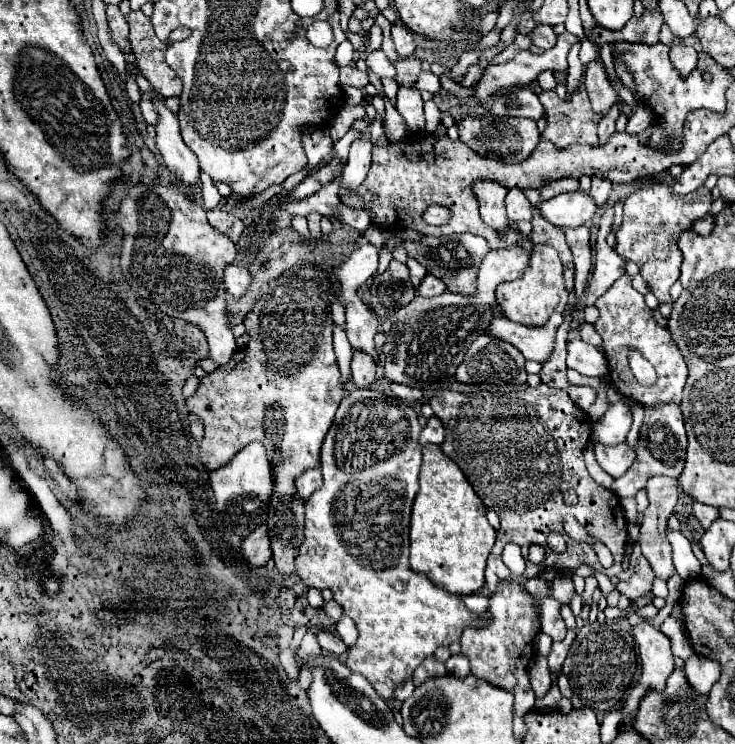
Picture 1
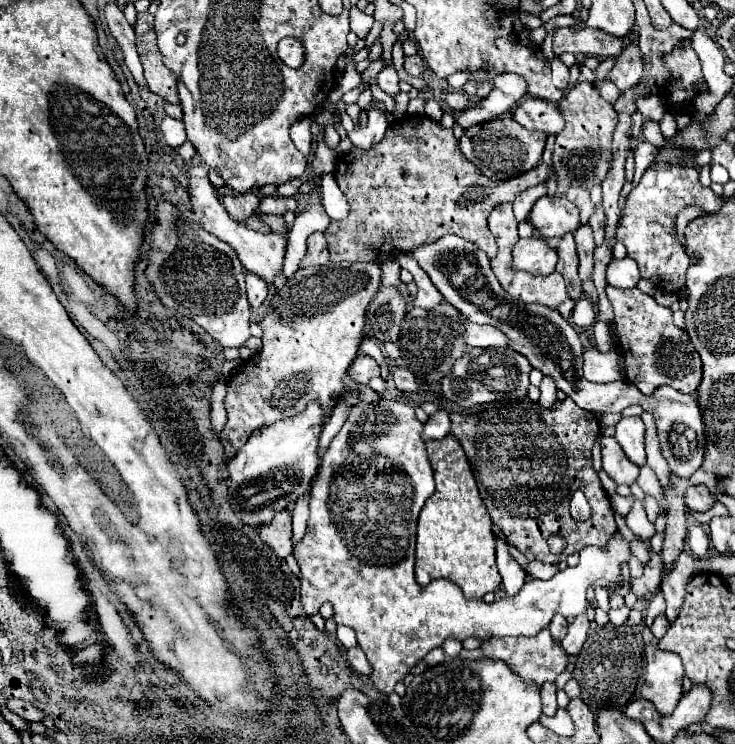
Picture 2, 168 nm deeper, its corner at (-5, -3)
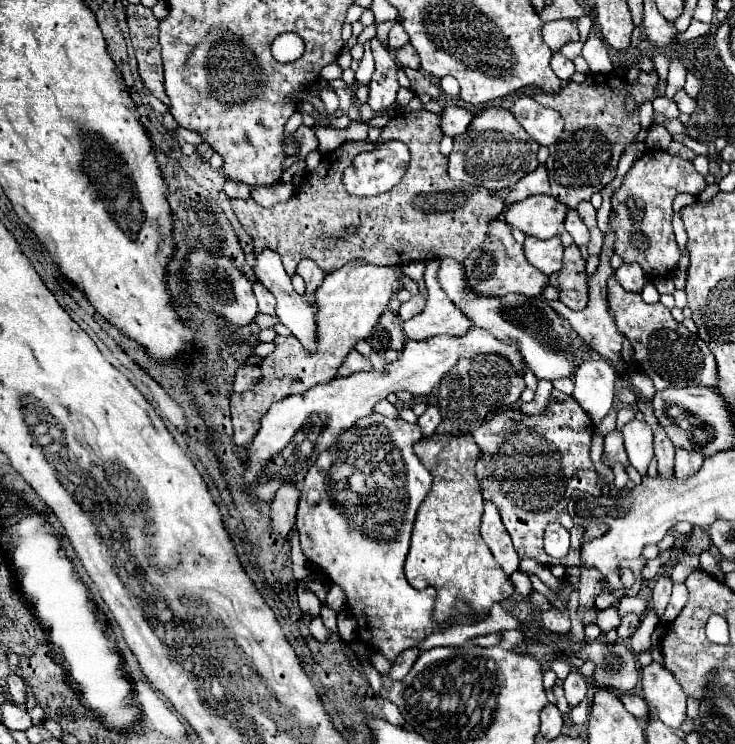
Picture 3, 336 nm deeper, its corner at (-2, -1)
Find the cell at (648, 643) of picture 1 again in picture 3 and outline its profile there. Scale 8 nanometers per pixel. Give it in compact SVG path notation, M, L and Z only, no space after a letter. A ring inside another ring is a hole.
M652 662L642 670L642 692L648 710L666 726L680 728L686 720L686 694L664 666Z

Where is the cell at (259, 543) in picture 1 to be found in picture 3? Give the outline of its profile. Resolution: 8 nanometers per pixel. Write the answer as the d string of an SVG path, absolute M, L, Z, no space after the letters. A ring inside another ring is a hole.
M286 482L284 486L280 486L280 490L276 492L272 500L272 530L274 532L286 536L292 530L292 526L296 524L298 498L300 498L300 492L296 484Z

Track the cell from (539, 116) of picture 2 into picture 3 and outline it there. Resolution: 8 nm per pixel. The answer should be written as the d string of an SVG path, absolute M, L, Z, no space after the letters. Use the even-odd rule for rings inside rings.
M522 96L520 100L516 100L510 112L530 134L530 138L540 142L542 146L550 146L552 142L556 142L560 130L564 128L564 118L560 118L560 114L556 114L554 110L538 104L532 96Z

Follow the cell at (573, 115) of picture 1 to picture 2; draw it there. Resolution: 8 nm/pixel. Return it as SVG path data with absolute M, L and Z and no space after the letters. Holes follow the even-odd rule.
M579 82L567 90L557 108L565 118L565 128L557 134L553 150L553 166L559 172L559 194L565 192L567 184L583 184L583 188L601 184L611 164L611 136L617 126L615 108L589 82Z

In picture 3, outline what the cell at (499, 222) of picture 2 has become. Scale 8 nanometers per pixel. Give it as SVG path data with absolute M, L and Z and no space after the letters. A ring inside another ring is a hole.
M496 218L488 224L488 234L480 250L474 250L464 262L464 276L468 288L478 296L496 296L502 298L506 294L522 294L522 296L536 296L542 292L548 276L536 270L524 256L522 244L518 244L512 236L512 228Z

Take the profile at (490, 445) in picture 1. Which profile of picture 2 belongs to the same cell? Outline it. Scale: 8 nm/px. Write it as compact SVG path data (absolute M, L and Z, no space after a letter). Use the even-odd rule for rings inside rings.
M523 398L523 400L517 400L515 408L493 406L479 414L449 412L449 416L451 416L451 436L457 438L457 442L465 450L465 456L471 464L479 492L481 496L485 496L483 502L491 514L493 524L505 532L505 536L509 538L509 544L513 544L529 562L541 560L547 564L559 564L571 552L581 550L583 546L593 544L603 548L607 540L617 532L611 500L603 490L597 472L591 466L591 448L601 428L595 414L579 408L571 398L565 398L563 402L555 400L551 408L543 408L539 402ZM575 490L583 490L585 498L589 500L591 516L587 520L575 520L569 514L569 500L571 500L571 492ZM551 534L561 534L567 540L565 558L549 552L547 538Z

